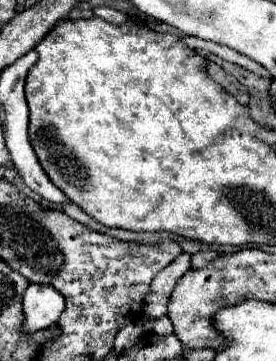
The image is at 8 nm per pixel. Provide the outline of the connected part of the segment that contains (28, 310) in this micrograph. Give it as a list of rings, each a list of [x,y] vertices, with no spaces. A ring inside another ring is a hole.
[[[29,284],[23,296],[25,330],[35,332],[49,328],[65,310],[65,298],[49,284]]]

